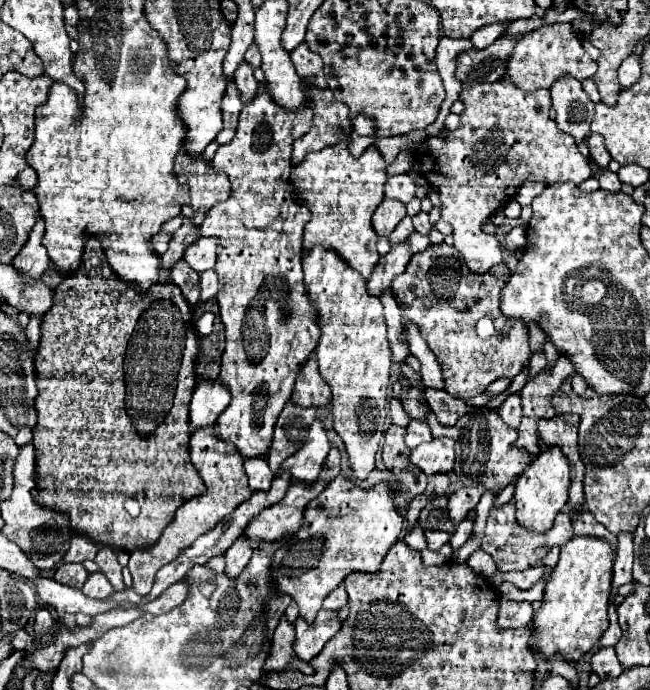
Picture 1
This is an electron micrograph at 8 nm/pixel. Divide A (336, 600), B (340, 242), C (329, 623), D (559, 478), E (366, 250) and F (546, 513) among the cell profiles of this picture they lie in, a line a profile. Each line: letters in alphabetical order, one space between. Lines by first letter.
A
B E
C
D F

